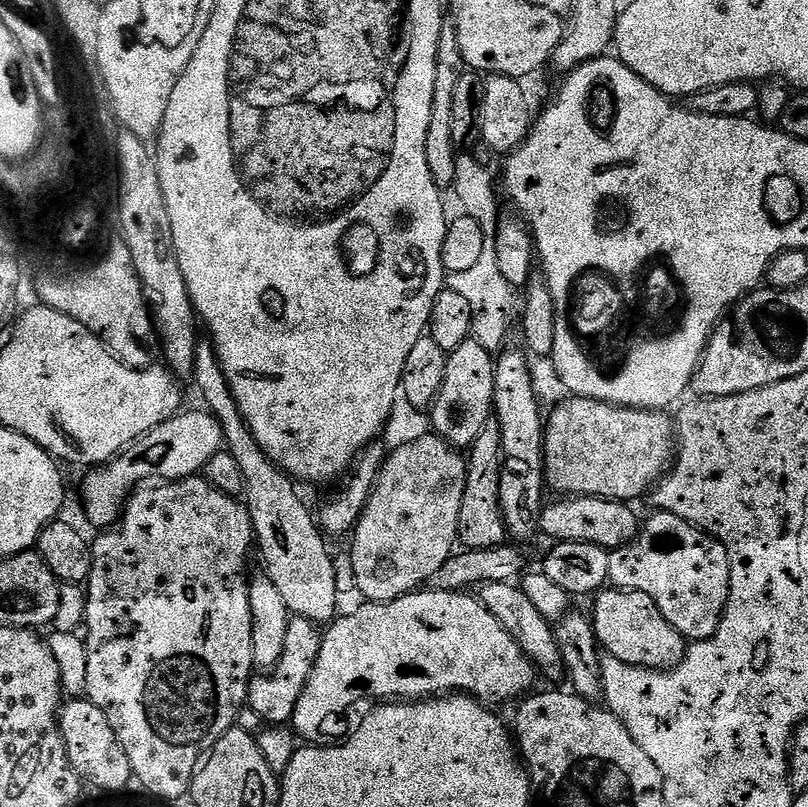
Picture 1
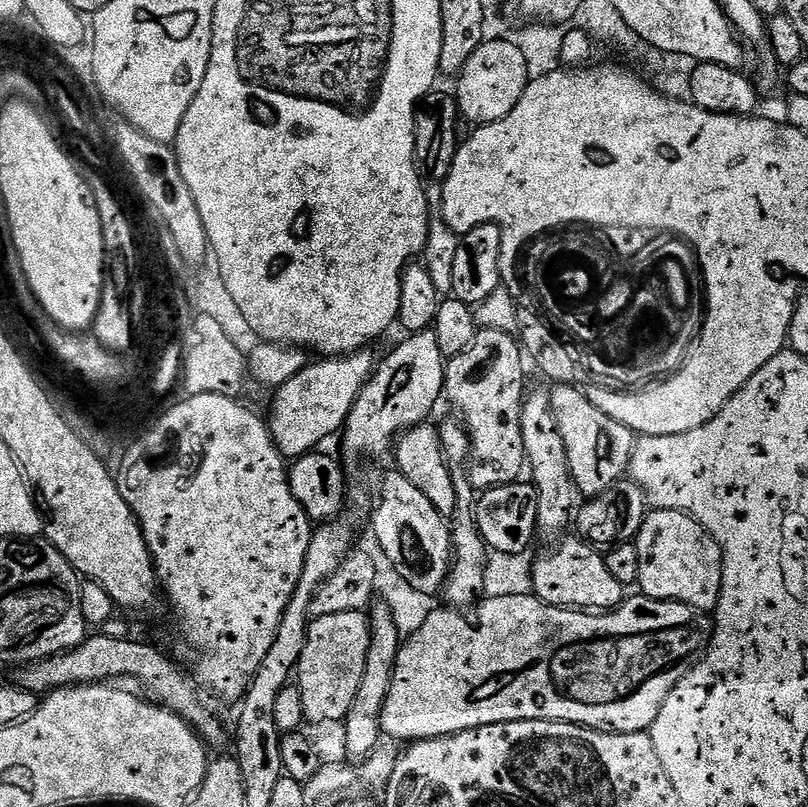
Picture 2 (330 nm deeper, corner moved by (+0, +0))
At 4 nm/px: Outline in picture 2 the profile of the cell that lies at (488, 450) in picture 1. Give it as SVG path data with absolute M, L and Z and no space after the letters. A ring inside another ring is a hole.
M480 328L474 342L462 350L462 354L451 357L444 370L444 390L446 400L449 400L458 411L464 412L463 423L472 437L472 454L470 471L472 487L477 490L487 490L515 484L526 472L526 457L524 454L524 435L522 434L522 410L524 409L524 360L522 345L511 332Z

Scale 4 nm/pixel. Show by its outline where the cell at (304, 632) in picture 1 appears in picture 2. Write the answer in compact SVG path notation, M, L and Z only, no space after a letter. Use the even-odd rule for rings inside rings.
M363 611L328 614L315 618L308 626L308 641L302 650L300 663L294 669L295 679L302 694L302 710L307 723L323 722L327 719L344 721L358 698L358 686L362 686L362 674L366 674L366 656L372 645L372 621Z

